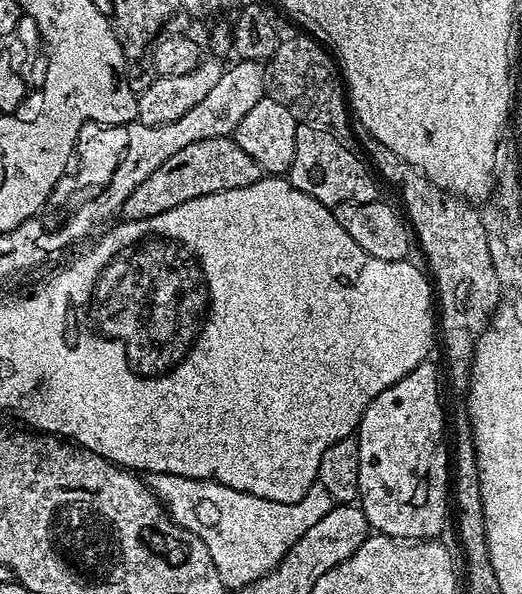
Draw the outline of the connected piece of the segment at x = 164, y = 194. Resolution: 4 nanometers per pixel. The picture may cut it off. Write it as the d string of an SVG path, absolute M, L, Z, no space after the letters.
M235 137L198 140L194 144L186 144L186 148L181 148L179 152L174 152L170 160L162 160L162 165L154 168L154 172L150 172L150 176L146 176L146 180L142 180L142 184L138 184L138 188L134 188L130 196L126 196L122 214L125 219L134 220L162 216L162 212L170 212L170 208L178 208L178 204L198 200L198 196L246 188L261 176L259 164L251 156L246 156L242 148L238 148Z

